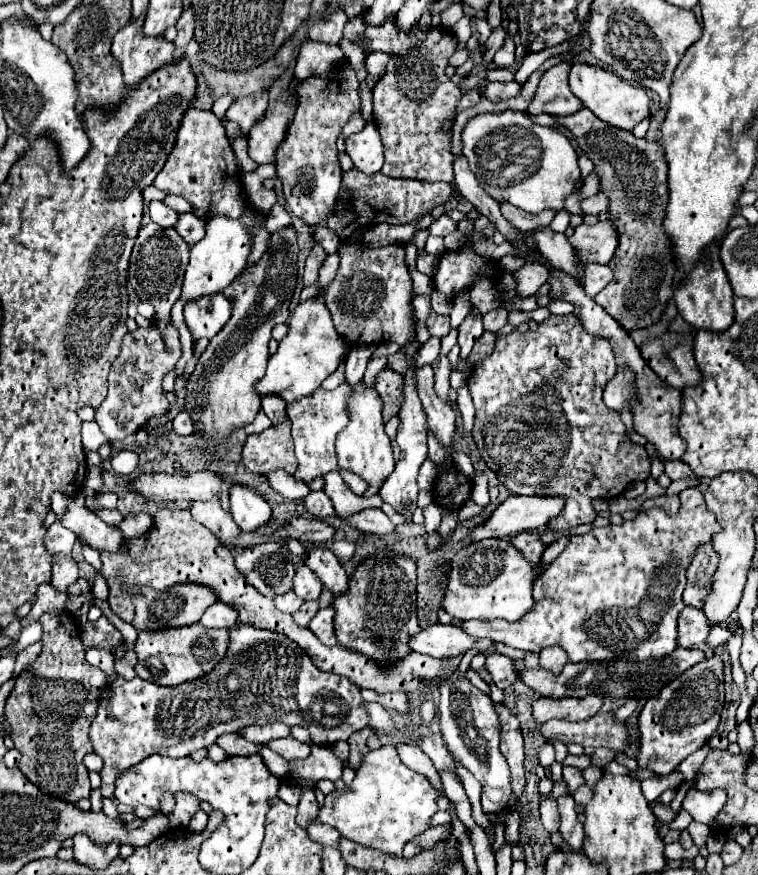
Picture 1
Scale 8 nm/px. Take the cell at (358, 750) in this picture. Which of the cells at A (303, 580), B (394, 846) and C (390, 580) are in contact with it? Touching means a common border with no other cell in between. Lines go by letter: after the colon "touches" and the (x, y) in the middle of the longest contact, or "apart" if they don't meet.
A: apart
B: touches (366, 754)
C: apart

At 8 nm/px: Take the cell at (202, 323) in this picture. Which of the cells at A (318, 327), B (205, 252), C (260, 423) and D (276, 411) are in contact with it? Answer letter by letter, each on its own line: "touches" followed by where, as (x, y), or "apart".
A: apart
B: touches (204, 295)
C: apart
D: apart

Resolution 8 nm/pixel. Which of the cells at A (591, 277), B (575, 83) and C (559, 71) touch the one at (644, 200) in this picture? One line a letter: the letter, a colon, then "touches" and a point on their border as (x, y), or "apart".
A: touches (608, 282)
B: touches (605, 121)
C: touches (569, 113)

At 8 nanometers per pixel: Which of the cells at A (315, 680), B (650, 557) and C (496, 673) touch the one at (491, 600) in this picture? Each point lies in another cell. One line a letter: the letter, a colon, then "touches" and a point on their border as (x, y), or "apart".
A: apart
B: touches (502, 618)
C: apart

